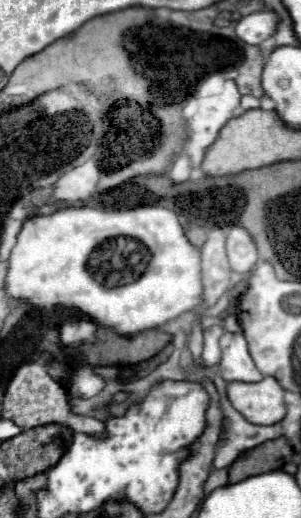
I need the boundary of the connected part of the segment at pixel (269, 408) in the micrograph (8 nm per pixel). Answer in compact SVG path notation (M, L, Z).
M265 378L261 382L227 382L227 396L231 406L241 412L241 416L251 424L275 424L285 416L283 388L275 378Z

